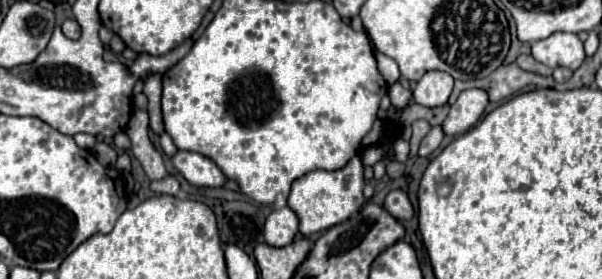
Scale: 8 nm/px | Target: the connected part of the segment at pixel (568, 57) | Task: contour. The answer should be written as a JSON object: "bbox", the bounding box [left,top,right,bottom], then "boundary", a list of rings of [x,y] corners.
{"bbox":[531,32,585,70],"boundary":[[[555,32],[545,40],[539,40],[531,46],[531,56],[551,68],[567,66],[577,70],[585,60],[583,42],[573,32]]]}

